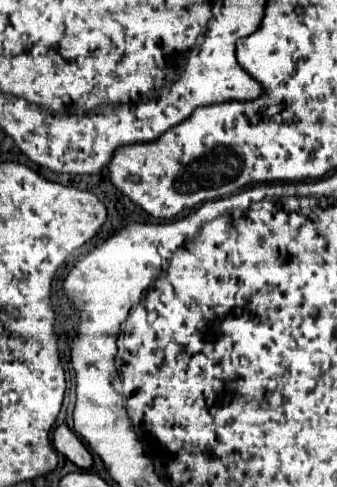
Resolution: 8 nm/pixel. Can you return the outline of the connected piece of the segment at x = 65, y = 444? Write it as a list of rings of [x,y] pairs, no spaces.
[[[60,425],[60,427],[56,427],[56,431],[54,431],[54,437],[52,437],[52,443],[54,443],[54,447],[62,453],[62,455],[66,455],[72,463],[76,463],[78,467],[82,467],[82,469],[90,469],[92,467],[92,455],[90,455],[90,451],[86,449],[86,445],[66,427],[66,425]]]

